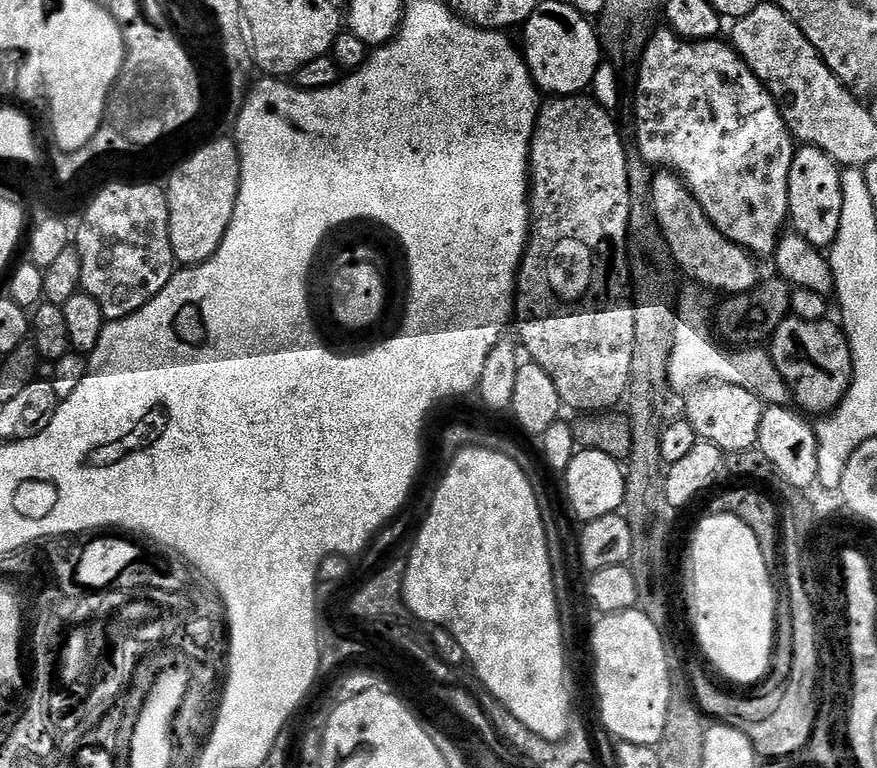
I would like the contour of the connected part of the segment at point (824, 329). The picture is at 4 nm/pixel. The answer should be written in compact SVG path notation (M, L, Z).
M789 318L778 326L770 341L770 355L776 369L788 381L795 403L800 403L799 407L808 414L832 413L852 384L852 344L844 337L843 330L830 321L828 318L818 322Z

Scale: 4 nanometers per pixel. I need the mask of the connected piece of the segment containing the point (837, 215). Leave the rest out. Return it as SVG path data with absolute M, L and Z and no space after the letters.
M813 144L797 147L790 162L790 182L788 183L788 214L791 227L810 246L821 250L831 249L838 238L842 222L842 178L841 165L826 150Z

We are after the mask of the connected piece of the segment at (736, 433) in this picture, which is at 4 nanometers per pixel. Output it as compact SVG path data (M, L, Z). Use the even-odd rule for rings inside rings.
M709 382L689 391L683 415L694 426L697 437L703 443L714 444L724 453L751 452L758 445L758 430L762 426L765 403L750 390L737 384Z

